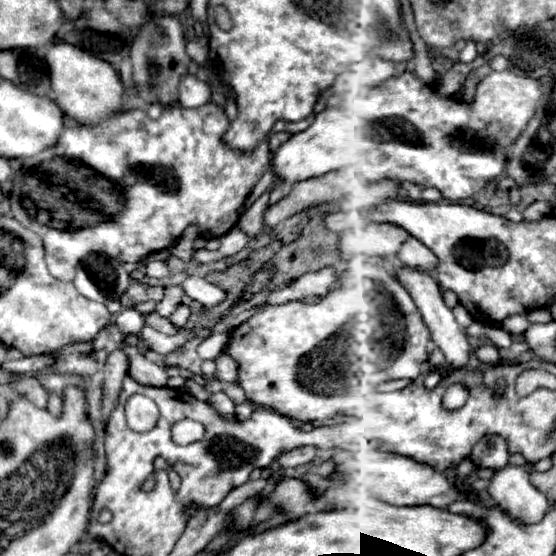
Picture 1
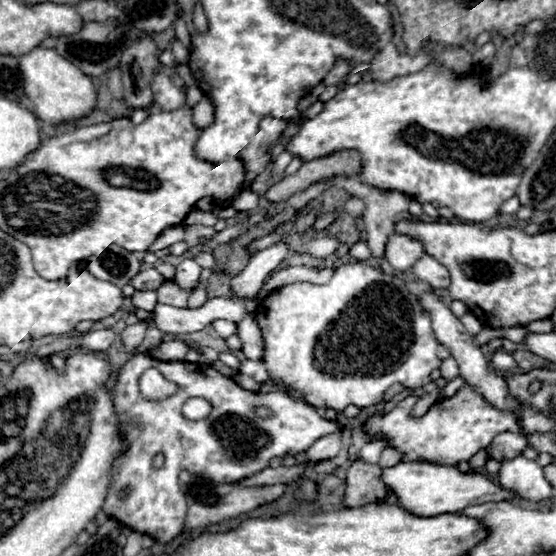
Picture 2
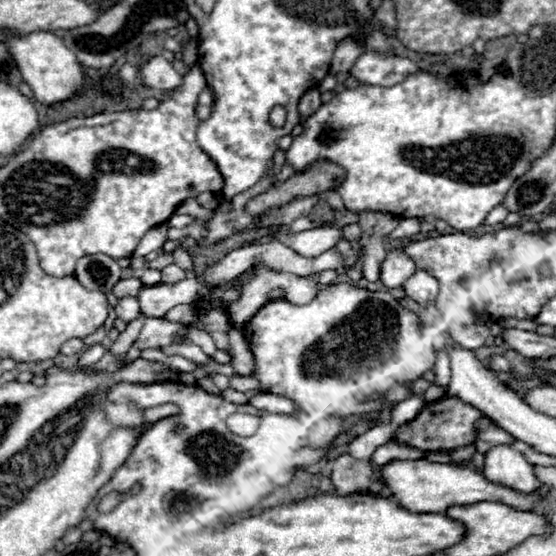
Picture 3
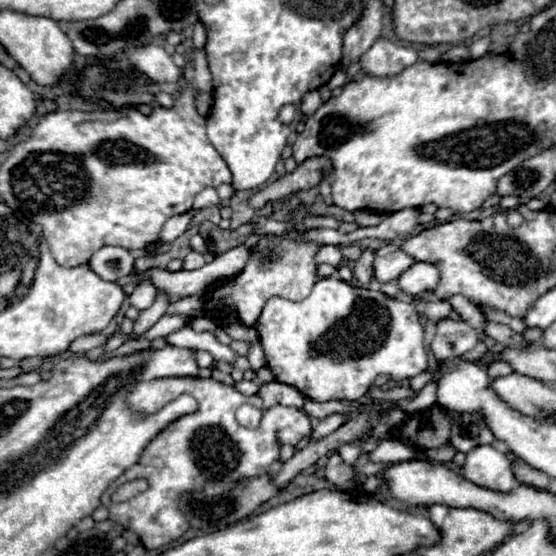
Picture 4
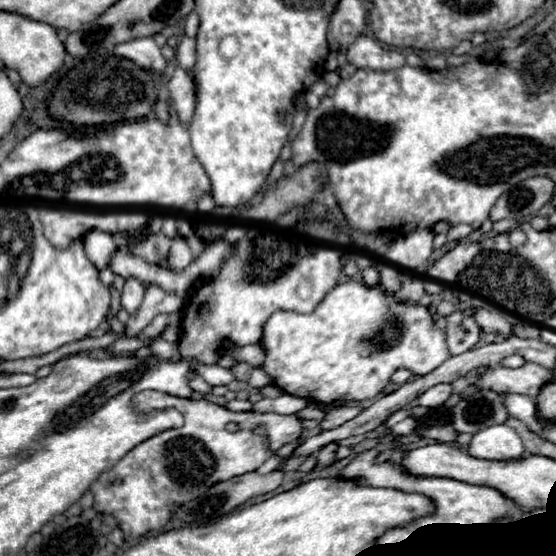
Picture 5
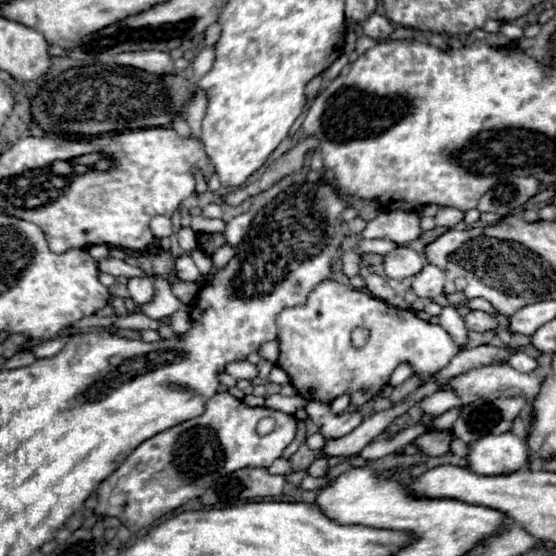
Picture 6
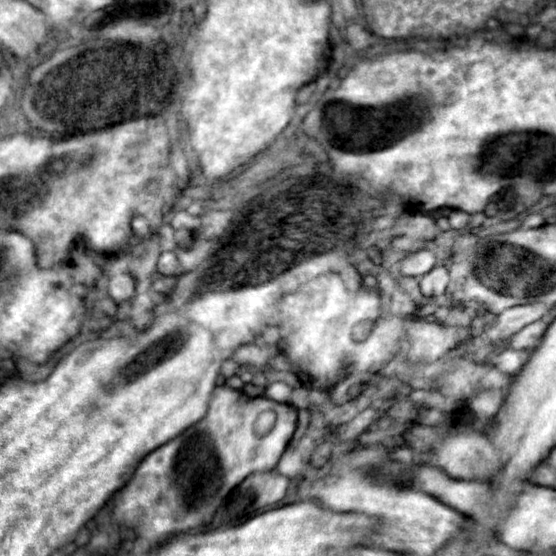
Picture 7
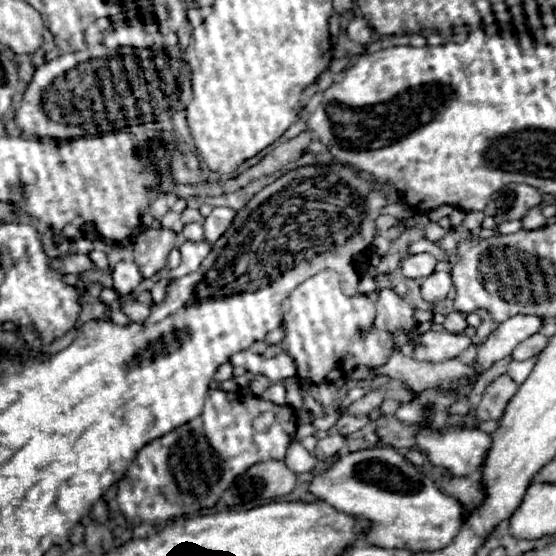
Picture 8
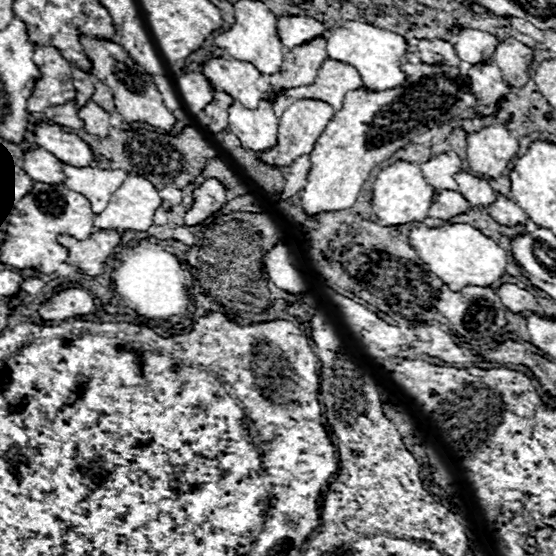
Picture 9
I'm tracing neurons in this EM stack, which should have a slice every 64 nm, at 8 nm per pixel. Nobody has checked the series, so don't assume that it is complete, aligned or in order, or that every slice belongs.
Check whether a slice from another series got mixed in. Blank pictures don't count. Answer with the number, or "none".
9

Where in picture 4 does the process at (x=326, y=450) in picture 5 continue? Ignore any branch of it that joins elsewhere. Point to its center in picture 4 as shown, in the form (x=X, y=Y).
(x=344, y=477)

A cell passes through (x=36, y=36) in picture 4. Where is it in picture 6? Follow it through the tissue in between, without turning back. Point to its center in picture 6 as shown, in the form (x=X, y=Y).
(x=21, y=52)

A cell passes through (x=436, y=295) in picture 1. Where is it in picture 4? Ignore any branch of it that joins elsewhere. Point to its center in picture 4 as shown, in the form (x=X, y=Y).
(x=465, y=389)

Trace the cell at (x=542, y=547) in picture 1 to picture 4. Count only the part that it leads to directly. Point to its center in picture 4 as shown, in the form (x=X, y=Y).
(x=465, y=534)

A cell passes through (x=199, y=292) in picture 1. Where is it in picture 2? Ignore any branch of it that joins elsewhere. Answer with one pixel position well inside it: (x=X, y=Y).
(x=207, y=261)

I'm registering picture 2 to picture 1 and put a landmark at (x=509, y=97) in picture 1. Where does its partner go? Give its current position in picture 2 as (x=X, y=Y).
(x=530, y=101)

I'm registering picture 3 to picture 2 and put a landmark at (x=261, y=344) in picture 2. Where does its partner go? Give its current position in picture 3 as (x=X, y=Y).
(x=244, y=359)

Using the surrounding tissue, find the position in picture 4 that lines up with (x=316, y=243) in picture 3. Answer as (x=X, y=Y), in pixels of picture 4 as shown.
(x=311, y=241)

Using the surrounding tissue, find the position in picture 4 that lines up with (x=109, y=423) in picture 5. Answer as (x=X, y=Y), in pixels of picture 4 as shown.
(x=121, y=420)

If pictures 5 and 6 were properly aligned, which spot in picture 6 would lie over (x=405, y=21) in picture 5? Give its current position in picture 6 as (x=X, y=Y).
(x=421, y=6)

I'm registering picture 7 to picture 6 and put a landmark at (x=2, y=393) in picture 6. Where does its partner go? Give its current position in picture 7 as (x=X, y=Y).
(x=0, y=413)

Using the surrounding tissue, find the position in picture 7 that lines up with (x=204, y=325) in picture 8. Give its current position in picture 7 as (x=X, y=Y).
(x=208, y=319)

